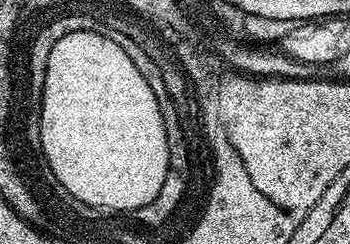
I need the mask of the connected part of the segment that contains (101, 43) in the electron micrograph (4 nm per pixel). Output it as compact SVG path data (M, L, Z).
M85 30L69 32L61 36L61 40L57 40L57 44L53 45L53 52L49 52L43 106L40 112L43 155L47 158L49 168L57 176L57 180L61 180L61 184L70 194L77 196L77 200L85 204L103 202L103 206L139 206L139 202L147 202L147 198L151 198L151 194L159 190L159 182L163 182L163 158L167 158L167 154L163 154L163 126L159 126L159 105L153 88L149 88L145 76L137 72L137 64L129 60L129 56L120 45L115 43L115 39L107 39L105 35L98 34L96 31Z

